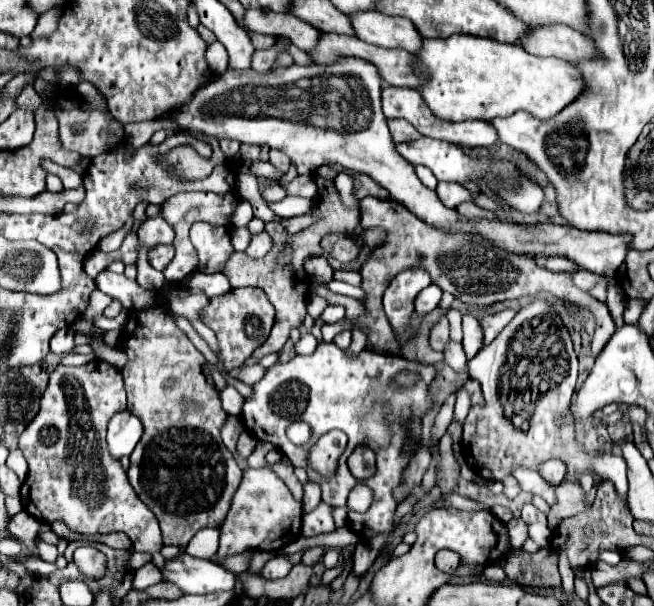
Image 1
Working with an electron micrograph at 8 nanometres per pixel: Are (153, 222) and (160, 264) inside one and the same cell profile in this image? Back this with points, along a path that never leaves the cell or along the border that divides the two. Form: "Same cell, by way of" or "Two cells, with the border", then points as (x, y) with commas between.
Two cells, with the border (148, 250), (156, 248), (156, 245), (173, 244)

